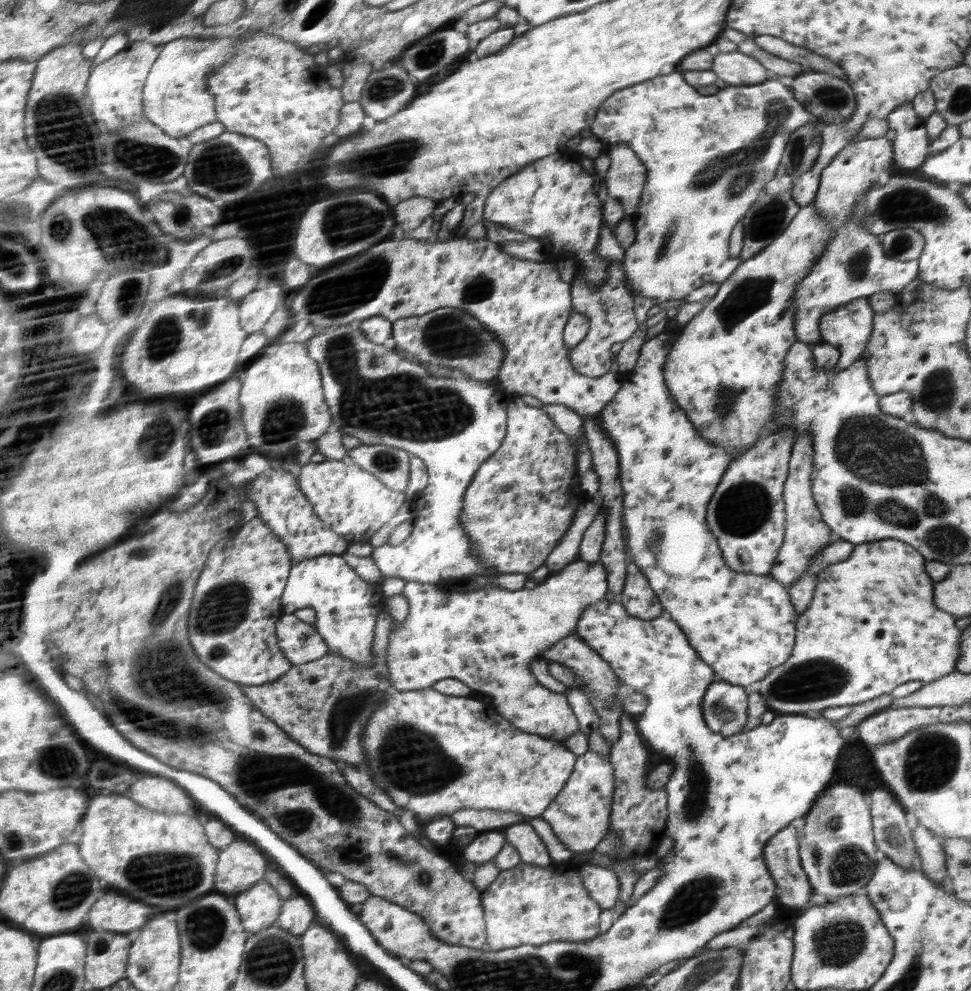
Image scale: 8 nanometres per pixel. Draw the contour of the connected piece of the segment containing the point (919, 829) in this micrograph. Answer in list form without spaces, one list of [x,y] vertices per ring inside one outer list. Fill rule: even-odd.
[[[918,822],[912,831],[915,832],[916,848],[919,848],[922,859],[922,871],[936,880],[936,883],[949,885],[947,877],[947,854],[941,840],[934,838],[932,832]]]

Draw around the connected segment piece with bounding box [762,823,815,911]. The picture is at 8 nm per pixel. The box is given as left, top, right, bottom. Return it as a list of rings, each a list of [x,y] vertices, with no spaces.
[[[790,823],[788,827],[782,828],[778,834],[772,836],[772,840],[766,844],[762,855],[766,861],[766,867],[770,871],[770,875],[776,881],[776,890],[778,903],[782,905],[783,909],[799,909],[804,911],[808,908],[810,898],[814,896],[814,885],[810,881],[807,872],[802,870],[800,866],[800,858],[798,858],[798,836],[796,836],[796,826]]]

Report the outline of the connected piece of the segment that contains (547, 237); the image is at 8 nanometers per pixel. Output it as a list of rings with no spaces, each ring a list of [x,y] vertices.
[[[559,150],[554,154],[545,156],[543,159],[535,160],[533,164],[530,164],[523,168],[522,171],[517,172],[515,175],[512,175],[510,178],[504,180],[500,183],[500,186],[496,187],[495,190],[488,195],[486,202],[486,210],[483,211],[483,221],[490,221],[495,224],[502,224],[504,227],[512,232],[513,230],[517,230],[518,232],[523,232],[532,238],[537,238],[538,242],[542,245],[544,252],[547,257],[552,258],[553,260],[567,259],[572,258],[575,261],[576,266],[576,275],[582,276],[583,280],[592,288],[592,289],[600,289],[603,285],[607,284],[608,278],[608,270],[611,268],[610,259],[604,258],[598,255],[596,252],[596,246],[598,246],[598,242],[600,242],[600,228],[602,228],[602,224],[604,224],[604,215],[602,210],[602,202],[600,198],[598,198],[598,179],[592,177],[586,170],[582,167],[580,160],[578,159],[578,155],[574,152],[570,152],[568,150]]]

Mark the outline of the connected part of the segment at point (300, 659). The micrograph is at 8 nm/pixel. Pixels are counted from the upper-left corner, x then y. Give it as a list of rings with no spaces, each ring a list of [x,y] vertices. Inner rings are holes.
[[[285,613],[275,629],[278,646],[292,666],[322,658],[329,652],[316,627],[301,622],[293,613]]]

